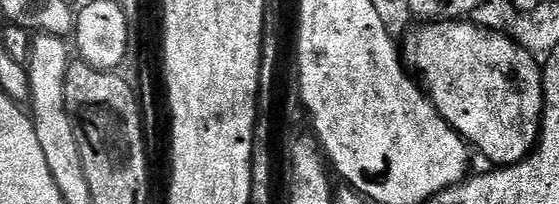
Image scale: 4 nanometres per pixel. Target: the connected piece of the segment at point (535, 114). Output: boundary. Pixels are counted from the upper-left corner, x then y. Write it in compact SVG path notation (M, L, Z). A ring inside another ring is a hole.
M471 20L433 22L422 29L423 50L431 54L435 70L451 82L451 86L435 86L435 94L431 97L439 98L435 108L440 116L459 133L460 138L474 149L476 146L491 161L492 167L512 166L527 157L539 141L543 116L543 72L540 63L503 32L478 26Z

